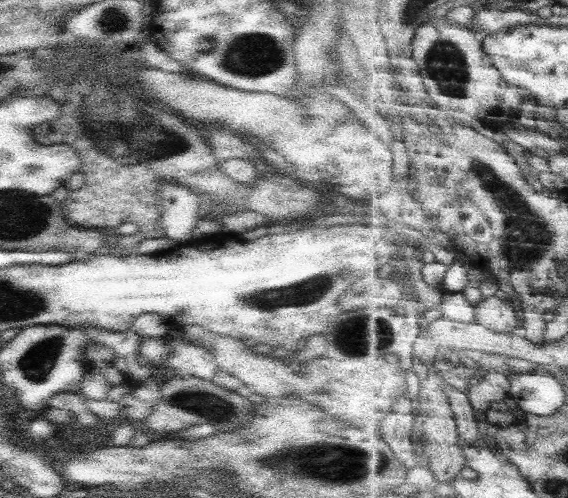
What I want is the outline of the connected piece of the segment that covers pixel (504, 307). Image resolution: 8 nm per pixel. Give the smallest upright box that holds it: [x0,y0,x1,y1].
[474,295,521,332]

